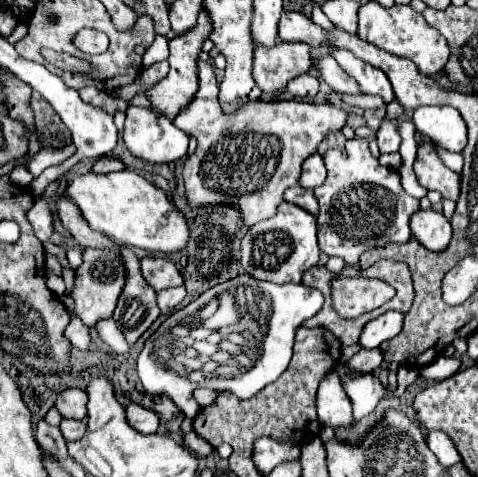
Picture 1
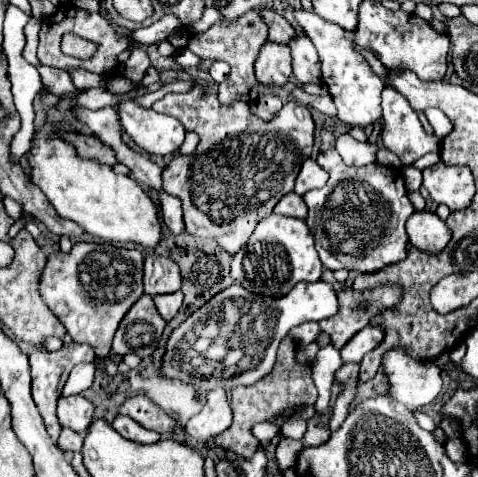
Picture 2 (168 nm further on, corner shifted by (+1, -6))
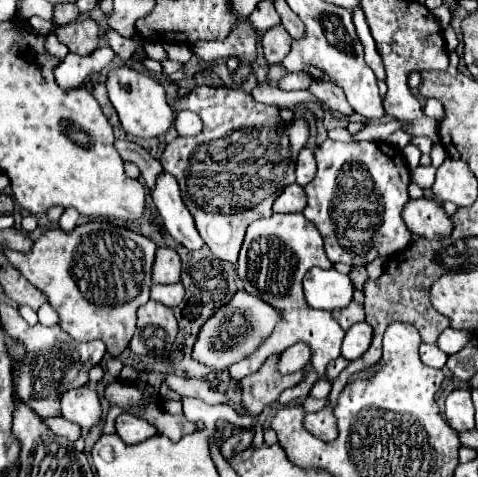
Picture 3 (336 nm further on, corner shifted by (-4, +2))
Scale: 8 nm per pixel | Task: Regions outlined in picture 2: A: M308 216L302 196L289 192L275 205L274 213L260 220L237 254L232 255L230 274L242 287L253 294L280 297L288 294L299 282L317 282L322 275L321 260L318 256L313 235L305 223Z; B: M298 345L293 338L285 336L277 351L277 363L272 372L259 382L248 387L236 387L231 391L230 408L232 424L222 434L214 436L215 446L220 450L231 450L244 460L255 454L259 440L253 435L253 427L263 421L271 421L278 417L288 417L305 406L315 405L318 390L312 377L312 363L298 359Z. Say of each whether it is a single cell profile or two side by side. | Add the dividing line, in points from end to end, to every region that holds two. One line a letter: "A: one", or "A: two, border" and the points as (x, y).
A: two, border (274, 213), (289, 215), (304, 219)
B: one

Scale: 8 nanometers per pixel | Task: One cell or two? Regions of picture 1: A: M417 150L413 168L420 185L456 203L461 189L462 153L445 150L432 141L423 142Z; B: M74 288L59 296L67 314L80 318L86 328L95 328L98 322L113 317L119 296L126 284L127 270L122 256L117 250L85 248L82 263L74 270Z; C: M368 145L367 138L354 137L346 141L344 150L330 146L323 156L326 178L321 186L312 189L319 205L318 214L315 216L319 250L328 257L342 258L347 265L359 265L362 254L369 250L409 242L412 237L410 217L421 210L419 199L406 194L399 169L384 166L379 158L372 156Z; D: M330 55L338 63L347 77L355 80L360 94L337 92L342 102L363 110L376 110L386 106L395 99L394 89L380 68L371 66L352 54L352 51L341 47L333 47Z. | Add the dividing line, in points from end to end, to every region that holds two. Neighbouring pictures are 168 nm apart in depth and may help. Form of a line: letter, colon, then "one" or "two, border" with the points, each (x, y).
A: two, border (436, 145), (435, 151), (441, 160), (460, 173)
B: one
C: one
D: two, border (360, 93), (378, 95), (386, 104)

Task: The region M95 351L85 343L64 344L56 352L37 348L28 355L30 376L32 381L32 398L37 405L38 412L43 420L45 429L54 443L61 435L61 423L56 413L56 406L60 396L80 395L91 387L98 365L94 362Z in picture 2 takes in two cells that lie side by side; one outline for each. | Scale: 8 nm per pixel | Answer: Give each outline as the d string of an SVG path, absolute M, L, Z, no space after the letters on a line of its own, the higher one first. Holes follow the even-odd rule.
M85 343L64 344L64 346L56 352L37 348L33 353L28 355L32 381L32 398L34 404L37 405L45 429L47 429L47 433L49 434L49 437L53 439L54 443L58 441L62 429L56 413L56 406L63 387L67 383L70 374L69 372L76 364L79 364L80 362L93 362L95 357L96 354L95 351L93 351L93 348Z
M80 362L69 372L67 383L63 387L61 396L80 395L91 387L94 374L98 369L96 362Z

